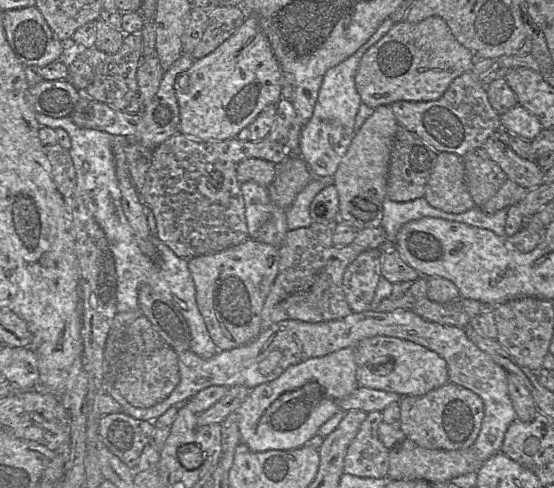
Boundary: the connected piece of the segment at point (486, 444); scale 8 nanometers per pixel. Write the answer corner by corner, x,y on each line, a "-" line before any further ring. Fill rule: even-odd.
411,310
352,312
343,319
319,323
284,320
262,330
250,343
228,351
218,351
211,358
202,358
192,350
183,351
178,353
180,373
178,385
166,399
149,408
132,406
115,388
106,387
106,393
122,406
124,413
135,419
154,424
169,408
183,405
198,392
210,386
231,388
243,385
252,390
261,384
277,379
291,365
299,364
310,358
323,357
344,348
355,347
360,341
376,336
407,340
434,351
442,357
447,363
449,382
471,390
483,401
484,418
479,435
472,447
478,451
478,456
483,461
501,451
504,435
509,425
518,419
508,393
508,372
470,341
463,329
427,321
-
273,351
282,352
282,359
273,372
263,375
260,373
259,364

